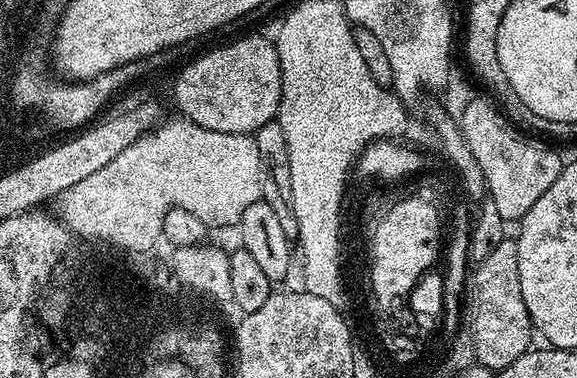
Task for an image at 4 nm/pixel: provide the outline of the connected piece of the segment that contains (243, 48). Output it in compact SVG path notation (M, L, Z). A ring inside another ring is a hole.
M244 35L233 43L188 63L180 71L172 93L181 111L191 122L208 130L218 127L216 111L232 119L236 129L259 129L281 114L280 98L284 95L284 71L277 46L271 38Z

